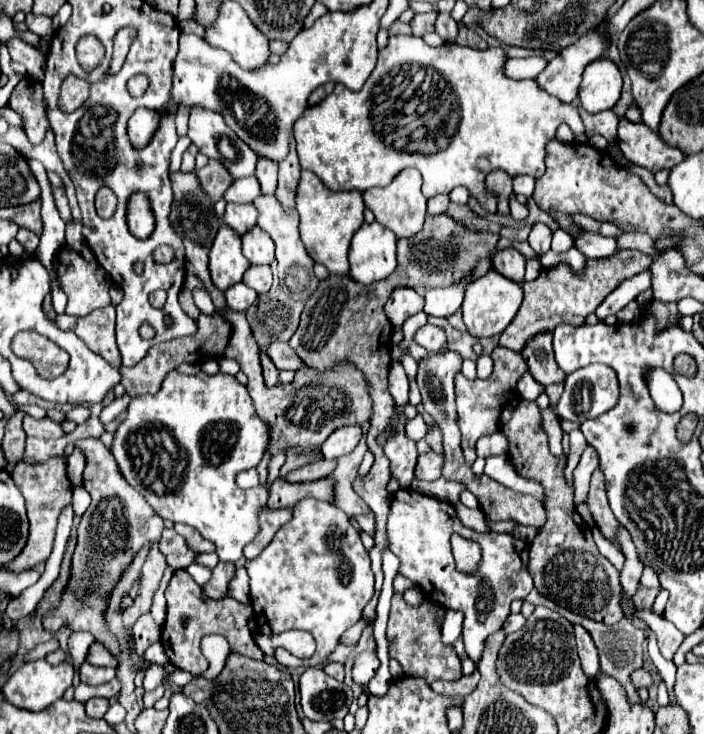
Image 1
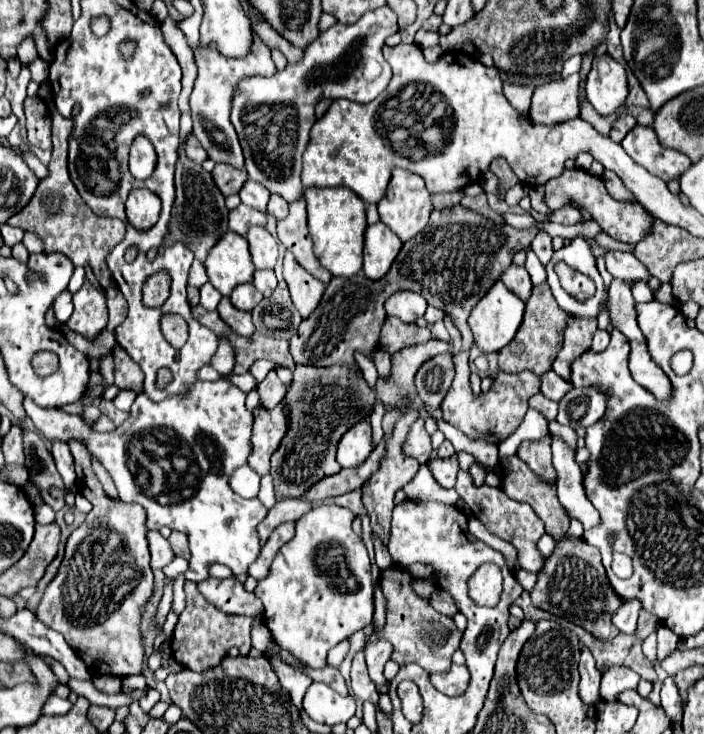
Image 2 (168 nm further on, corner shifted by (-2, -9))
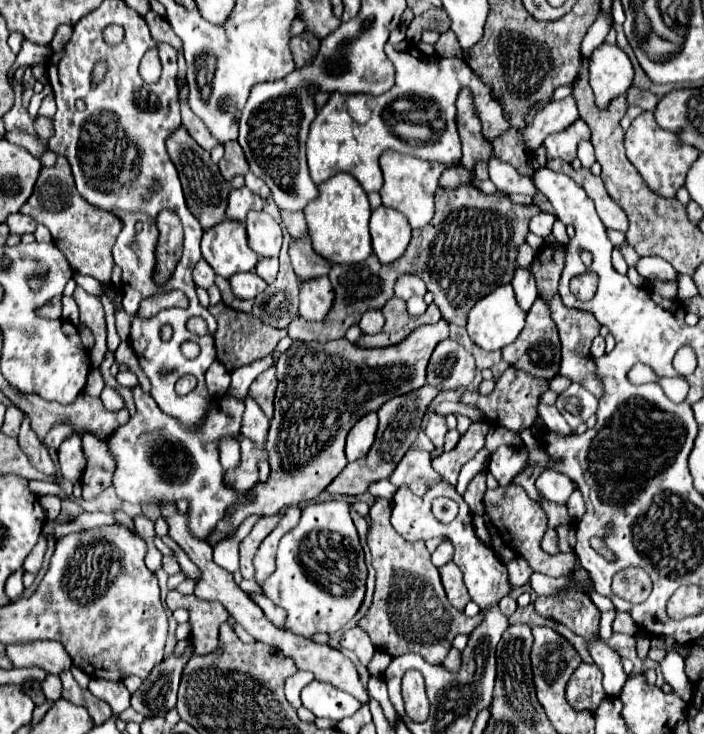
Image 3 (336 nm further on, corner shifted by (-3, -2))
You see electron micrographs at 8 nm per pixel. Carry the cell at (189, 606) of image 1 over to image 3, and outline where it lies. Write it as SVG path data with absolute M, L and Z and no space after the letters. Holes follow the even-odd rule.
M169 591L165 599L169 609L183 607L189 611L189 621L193 625L191 635L195 637L195 653L207 655L217 649L219 641L219 625L227 621L227 609L217 601L201 601L195 595L181 595L177 591Z

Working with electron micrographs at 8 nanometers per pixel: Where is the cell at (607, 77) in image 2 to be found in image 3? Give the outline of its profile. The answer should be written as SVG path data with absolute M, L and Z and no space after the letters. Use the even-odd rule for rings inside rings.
M603 43L591 55L589 81L597 107L605 109L615 97L627 93L631 87L633 65L617 45Z

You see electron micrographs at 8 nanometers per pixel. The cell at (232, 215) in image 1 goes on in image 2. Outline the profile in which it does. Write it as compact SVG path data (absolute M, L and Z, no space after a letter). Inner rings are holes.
M240 204L238 208L234 208L230 212L230 222L228 222L228 228L240 236L244 236L248 232L250 226L266 226L266 214L258 212L258 210L252 210L244 204Z

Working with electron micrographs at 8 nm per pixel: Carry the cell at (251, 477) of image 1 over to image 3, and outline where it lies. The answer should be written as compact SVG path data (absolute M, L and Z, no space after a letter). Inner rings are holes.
M221 439L219 459L221 459L223 469L231 469L231 467L235 467L235 465L239 463L239 457L241 457L241 453L239 453L239 441L235 441L235 439L227 439L227 441L223 441L223 439Z

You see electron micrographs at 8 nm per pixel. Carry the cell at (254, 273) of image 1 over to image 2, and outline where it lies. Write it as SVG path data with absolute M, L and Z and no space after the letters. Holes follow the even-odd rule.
M256 270L252 284L254 284L264 296L268 296L268 294L272 294L274 288L276 288L276 276L274 276L272 270L260 270L260 272Z

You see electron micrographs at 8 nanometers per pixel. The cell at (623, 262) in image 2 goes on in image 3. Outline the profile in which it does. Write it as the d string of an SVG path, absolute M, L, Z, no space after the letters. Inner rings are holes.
M641 257L635 269L649 281L661 279L661 281L677 281L679 273L673 269L671 263L667 263L661 257Z

